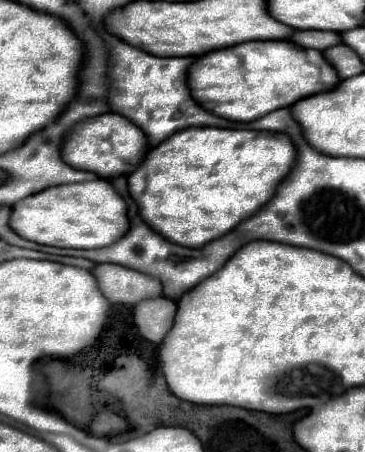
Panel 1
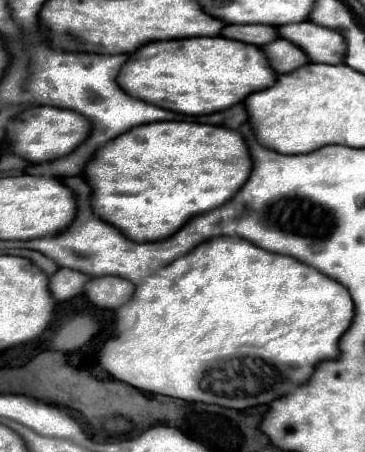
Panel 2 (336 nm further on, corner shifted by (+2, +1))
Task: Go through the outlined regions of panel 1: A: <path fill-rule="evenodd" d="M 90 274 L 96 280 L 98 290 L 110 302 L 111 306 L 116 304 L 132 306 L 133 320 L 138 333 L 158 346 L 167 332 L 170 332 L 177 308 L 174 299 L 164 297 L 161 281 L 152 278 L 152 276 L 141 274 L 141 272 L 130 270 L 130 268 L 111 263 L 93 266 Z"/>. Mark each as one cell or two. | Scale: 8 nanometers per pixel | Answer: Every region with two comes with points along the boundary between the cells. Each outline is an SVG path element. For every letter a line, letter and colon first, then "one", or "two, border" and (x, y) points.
A: two, border (163, 297), (148, 297), (132, 306)

